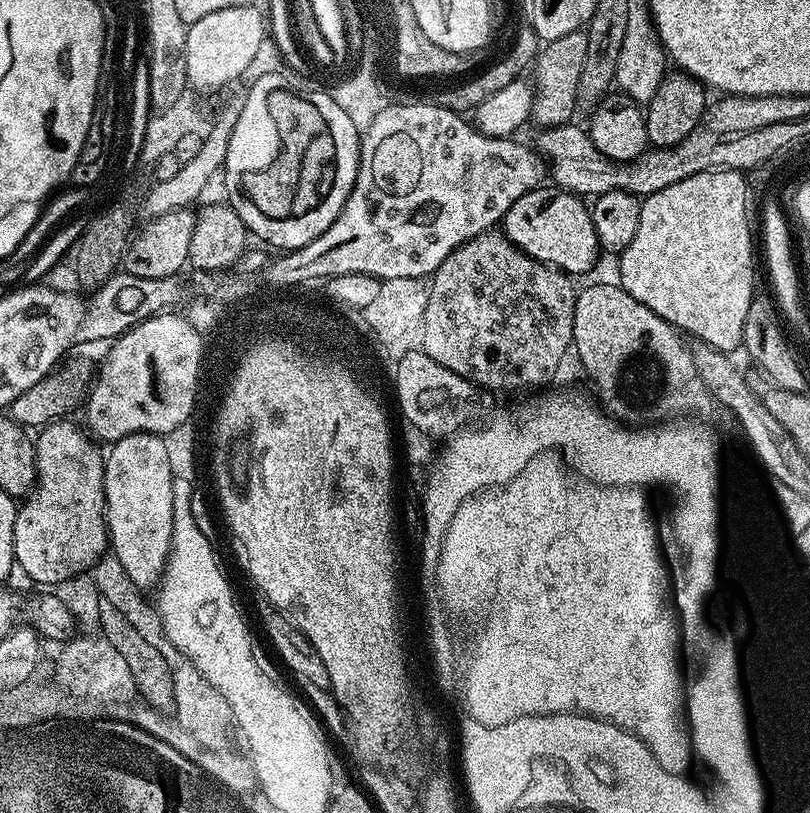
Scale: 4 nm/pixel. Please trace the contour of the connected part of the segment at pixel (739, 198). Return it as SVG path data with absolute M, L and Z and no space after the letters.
M721 168L719 170L713 170L710 172L699 172L694 174L690 178L682 178L682 182L674 182L674 186L666 186L666 190L658 190L658 194L650 194L643 197L640 206L640 217L638 218L638 234L634 234L634 242L630 242L630 246L626 246L624 252L619 253L618 260L620 260L620 277L618 277L618 283L620 287L624 288L630 294L630 298L638 298L638 302L642 302L642 306L646 306L650 310L654 310L654 314L658 314L666 323L671 324L673 328L679 330L681 333L687 334L689 337L697 336L695 339L702 344L708 344L711 348L716 348L720 352L727 352L729 354L735 353L735 348L739 349L744 343L744 327L746 326L746 310L750 310L750 302L756 288L756 264L752 261L752 231L754 231L753 225L748 222L746 216L746 194L748 192L747 179L743 171L735 168Z

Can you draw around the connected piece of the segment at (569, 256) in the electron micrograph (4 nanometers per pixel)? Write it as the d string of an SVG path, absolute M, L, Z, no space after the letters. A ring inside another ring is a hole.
M541 186L522 194L522 198L518 198L514 206L510 206L510 210L505 214L502 231L511 244L518 246L530 258L569 274L590 271L595 266L596 259L602 256L589 205L575 192L566 192L563 188Z

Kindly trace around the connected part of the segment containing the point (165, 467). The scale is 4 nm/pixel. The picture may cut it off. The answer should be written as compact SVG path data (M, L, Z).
M135 432L115 441L107 449L104 461L104 510L108 525L111 555L121 563L121 570L128 576L128 583L137 589L155 589L164 577L168 555L172 553L172 531L174 530L174 486L170 461L165 445L153 439L149 432Z

